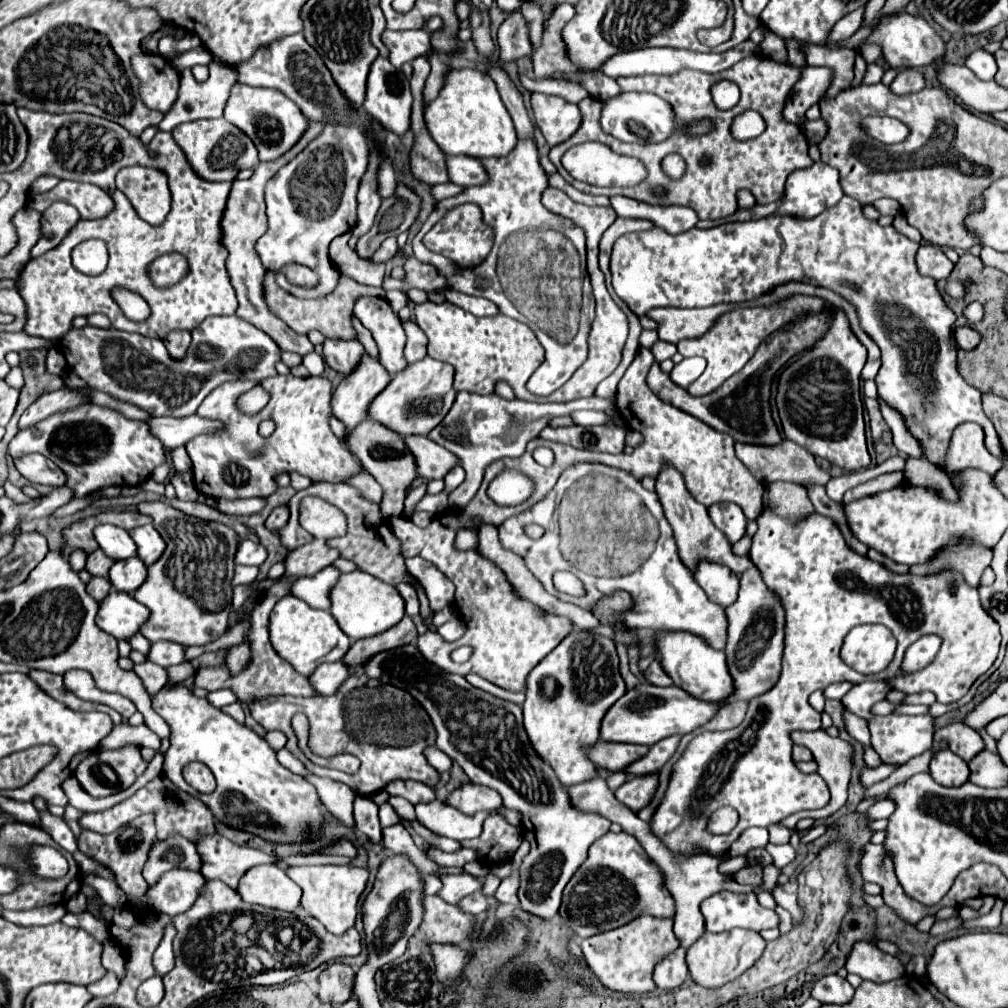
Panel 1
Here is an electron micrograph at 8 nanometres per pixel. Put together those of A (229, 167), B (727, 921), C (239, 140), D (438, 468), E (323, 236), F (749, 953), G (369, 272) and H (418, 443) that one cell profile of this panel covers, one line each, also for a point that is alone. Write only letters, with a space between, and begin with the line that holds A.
A C
B
D H
E
F
G

